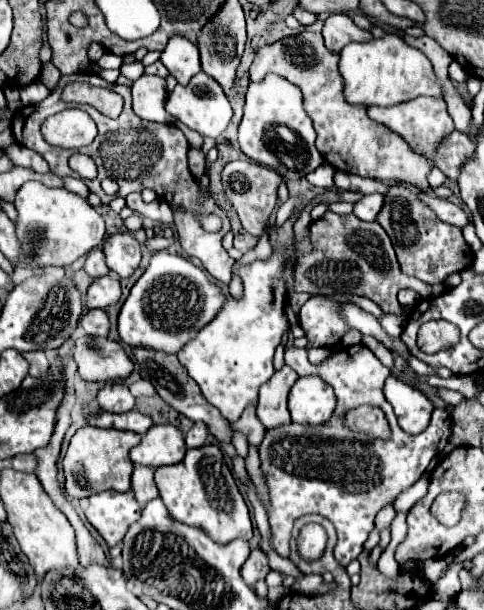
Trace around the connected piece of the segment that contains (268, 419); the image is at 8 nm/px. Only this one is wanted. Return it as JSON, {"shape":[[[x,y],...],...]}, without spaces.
{"shape":[[[284,365],[280,371],[276,371],[270,379],[270,383],[262,385],[260,399],[256,405],[256,415],[266,431],[276,429],[280,425],[290,423],[290,411],[288,411],[288,395],[292,385],[296,383],[298,375],[288,365]]]}

